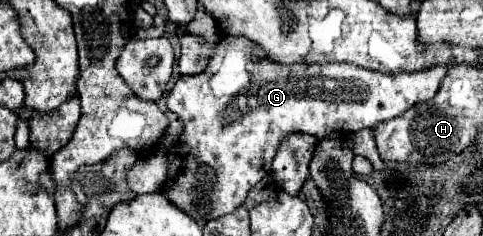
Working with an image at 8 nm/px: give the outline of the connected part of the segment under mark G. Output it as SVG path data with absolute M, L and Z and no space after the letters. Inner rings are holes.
M222 37L206 69L198 75L180 77L168 95L168 109L174 111L182 119L184 133L178 145L168 155L170 173L168 173L166 187L168 187L168 197L172 199L172 203L192 217L198 213L194 205L196 163L208 163L218 175L218 183L210 197L210 205L204 209L204 215L208 219L222 217L226 213L232 213L234 207L242 205L250 187L270 173L272 157L278 149L280 139L286 133L300 131L314 137L332 137L332 135L336 137L338 133L344 133L344 131L360 131L366 127L374 127L376 123L394 119L402 115L404 111L408 111L410 107L414 107L416 103L434 97L448 71L448 67L438 65L428 71L386 75L386 73L352 65L352 63L282 65L270 59L256 59L252 55L254 47L256 47L254 41L248 41L242 37Z

